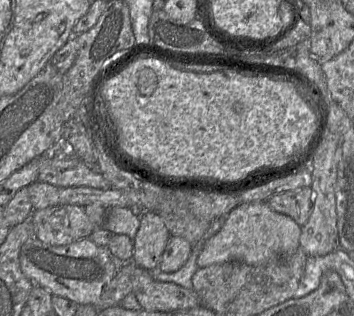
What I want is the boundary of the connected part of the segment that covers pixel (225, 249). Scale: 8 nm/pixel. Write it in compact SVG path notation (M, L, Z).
M267 202L239 204L226 217L221 229L203 245L197 258L199 268L230 261L239 261L248 265L260 265L277 256L288 256L300 247L301 227L290 217L270 208Z

